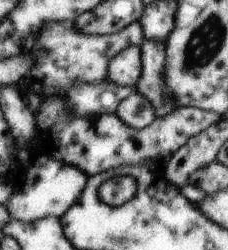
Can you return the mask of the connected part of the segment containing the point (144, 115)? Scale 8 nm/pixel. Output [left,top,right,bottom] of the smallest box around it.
[115,90,156,129]

